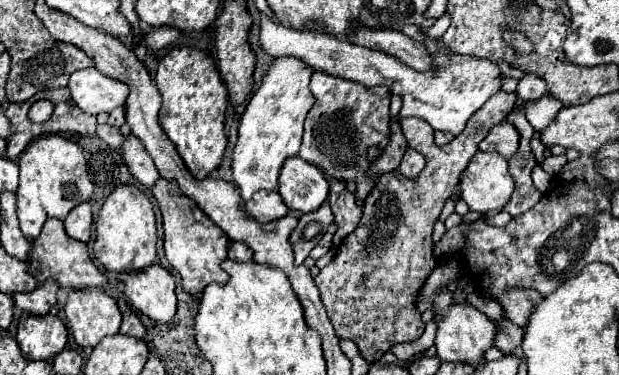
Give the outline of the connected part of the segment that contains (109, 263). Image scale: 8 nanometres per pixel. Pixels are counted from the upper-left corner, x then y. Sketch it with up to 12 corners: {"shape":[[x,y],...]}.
{"shape":[[117,186],[97,216],[95,258],[109,272],[157,260],[151,200]]}

